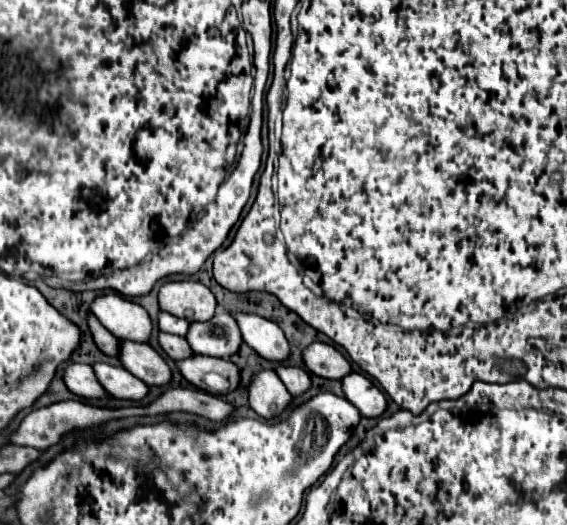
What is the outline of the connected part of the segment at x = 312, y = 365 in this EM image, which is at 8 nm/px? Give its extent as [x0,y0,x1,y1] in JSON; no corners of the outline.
[302,342,350,380]

